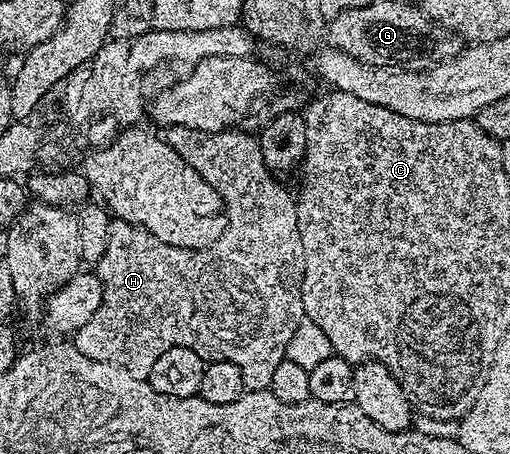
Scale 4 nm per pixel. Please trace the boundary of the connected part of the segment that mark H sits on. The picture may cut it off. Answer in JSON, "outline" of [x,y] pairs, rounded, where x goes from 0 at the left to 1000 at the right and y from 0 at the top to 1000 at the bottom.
{"outline":[[[331,278],[325,286],[325,308],[353,337],[357,352],[365,352],[365,361],[373,370],[386,374],[431,425],[431,436],[439,445],[439,460],[447,474],[443,502],[435,511],[435,520],[427,520],[427,529],[420,537],[412,537],[394,551],[375,551],[373,546],[349,546],[333,537],[318,537],[318,529],[310,529],[276,498],[233,485],[214,487],[208,555],[184,586],[186,601],[204,630],[204,659],[192,678],[192,687],[184,687],[184,696],[176,696],[176,705],[169,705],[169,714],[161,714],[161,722],[149,729],[145,758],[153,767],[153,775],[161,775],[161,784],[169,784],[176,793],[200,793],[208,802],[237,806],[255,819],[255,828],[271,828],[284,837],[294,828],[302,797],[310,791],[310,784],[316,784],[318,775],[327,775],[343,762],[373,767],[398,789],[402,800],[449,797],[459,802],[475,819],[480,861],[525,859],[537,837],[537,817],[545,813],[545,802],[561,795],[569,740],[576,740],[584,714],[598,707],[600,700],[596,663],[592,661],[596,557],[592,555],[592,520],[584,511],[580,436],[575,421],[571,427],[569,421],[555,419],[539,401],[543,394],[522,366],[508,311],[496,300],[492,304],[490,297],[476,295],[471,282],[449,282],[427,291],[388,291],[380,282]]]}

